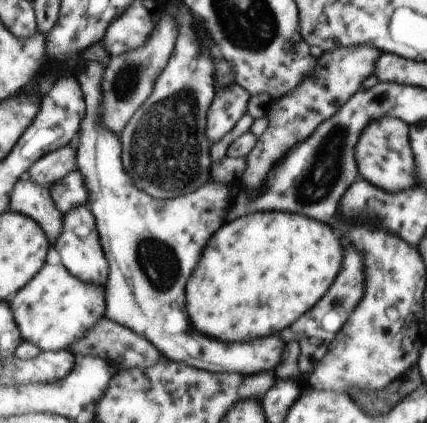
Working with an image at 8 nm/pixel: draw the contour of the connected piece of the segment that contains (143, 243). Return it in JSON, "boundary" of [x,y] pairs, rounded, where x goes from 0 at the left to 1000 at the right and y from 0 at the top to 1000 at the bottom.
{"boundary":[[[234,99],[194,118],[187,163],[176,182],[197,191],[204,272],[178,322],[183,400],[197,418],[206,452],[204,482],[230,525],[232,558],[244,565],[241,589],[253,589],[253,617],[262,617],[262,664],[248,674],[253,754],[337,787],[365,825],[398,853],[440,858],[482,877],[553,877],[553,882],[609,882],[642,872],[656,853],[665,811],[656,797],[623,797],[567,811],[525,811],[464,787],[431,730],[436,664],[468,617],[478,579],[506,551],[543,489],[543,470],[562,444],[506,433],[494,421],[468,447],[393,475],[365,475],[337,452],[323,452],[314,423],[288,390],[286,329],[255,298],[239,291],[241,225],[239,177],[258,123]]]}

